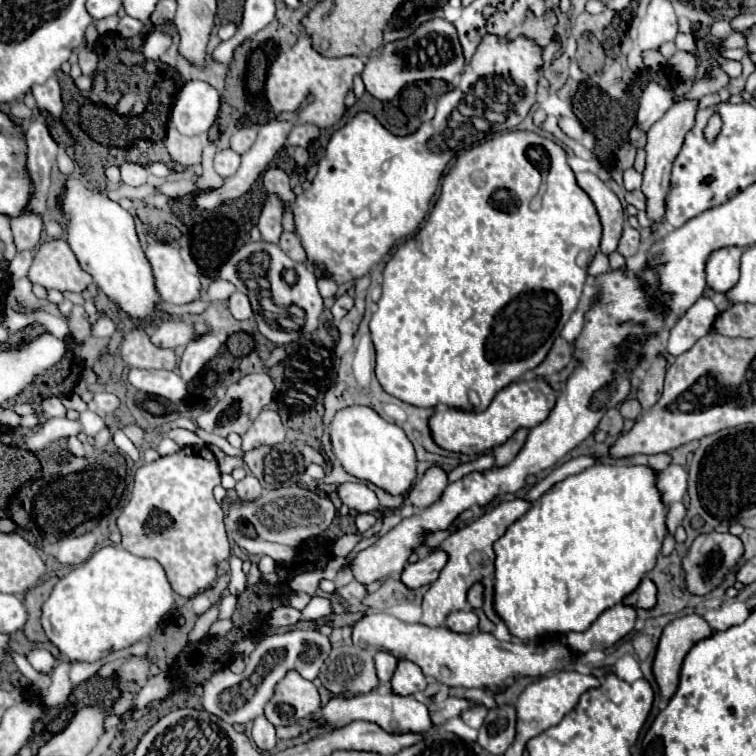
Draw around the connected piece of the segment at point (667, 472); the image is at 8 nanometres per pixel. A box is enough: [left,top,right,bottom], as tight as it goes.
[656,465,688,505]

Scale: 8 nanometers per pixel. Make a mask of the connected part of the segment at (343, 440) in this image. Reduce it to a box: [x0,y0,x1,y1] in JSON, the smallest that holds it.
[328,407,416,495]

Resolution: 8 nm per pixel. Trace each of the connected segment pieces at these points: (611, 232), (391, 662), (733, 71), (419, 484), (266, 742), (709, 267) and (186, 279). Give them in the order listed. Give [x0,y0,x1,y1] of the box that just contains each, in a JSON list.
[[576,171,624,255],[374,651,398,685],[716,55,742,79],[408,465,448,509],[252,715,276,751],[706,247,740,293],[146,241,200,305]]

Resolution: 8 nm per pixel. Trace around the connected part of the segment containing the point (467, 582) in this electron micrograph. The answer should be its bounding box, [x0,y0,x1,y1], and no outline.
[422,499,530,627]

